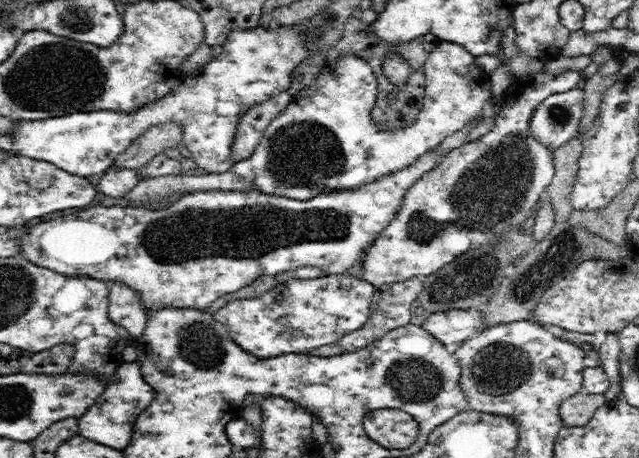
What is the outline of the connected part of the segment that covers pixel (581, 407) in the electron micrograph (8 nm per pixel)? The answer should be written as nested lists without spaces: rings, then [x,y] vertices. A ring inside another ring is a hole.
[[[581,390],[563,402],[559,408],[559,415],[567,426],[584,426],[608,399],[603,393],[593,394]]]

